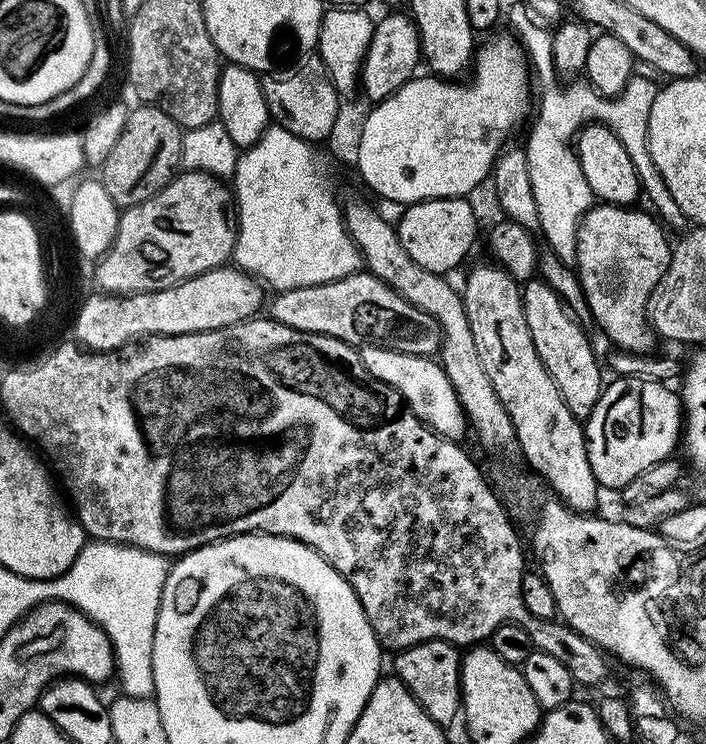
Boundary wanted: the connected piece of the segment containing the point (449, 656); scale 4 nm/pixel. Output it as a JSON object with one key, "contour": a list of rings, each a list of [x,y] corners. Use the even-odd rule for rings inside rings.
{"contour":[[[427,640],[409,648],[397,651],[394,674],[414,694],[414,698],[442,726],[457,723],[462,712],[460,703],[460,661],[462,652],[459,647],[441,640]]]}

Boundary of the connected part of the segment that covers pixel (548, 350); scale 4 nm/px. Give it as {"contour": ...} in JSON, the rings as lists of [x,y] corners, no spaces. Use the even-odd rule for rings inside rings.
{"contour":[[[533,278],[523,285],[524,313],[526,326],[530,326],[530,338],[534,338],[534,350],[538,350],[538,358],[546,366],[550,378],[554,378],[554,386],[558,386],[558,394],[562,394],[562,402],[566,402],[570,414],[582,422],[598,406],[600,393],[606,387],[606,379],[600,373],[600,364],[596,361],[596,352],[583,332],[581,321],[568,311],[564,299],[557,294],[545,280]]]}

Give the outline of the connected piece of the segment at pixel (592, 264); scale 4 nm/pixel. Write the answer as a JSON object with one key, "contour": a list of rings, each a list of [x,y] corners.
{"contour":[[[603,202],[589,208],[578,228],[578,254],[574,267],[580,277],[580,285],[594,324],[616,343],[614,345],[617,349],[648,354],[658,344],[658,337],[648,319],[650,301],[672,261],[672,248],[663,226],[650,213],[639,212],[638,209],[636,206]]]}

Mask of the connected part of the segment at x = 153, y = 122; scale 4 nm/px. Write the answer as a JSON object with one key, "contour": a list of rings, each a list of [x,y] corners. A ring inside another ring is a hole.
{"contour":[[[136,106],[128,113],[128,121],[121,137],[115,143],[110,156],[106,158],[102,183],[106,194],[123,210],[146,202],[158,194],[172,181],[181,167],[183,150],[182,129],[162,110],[151,106]]]}

